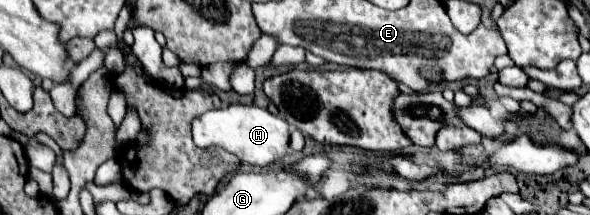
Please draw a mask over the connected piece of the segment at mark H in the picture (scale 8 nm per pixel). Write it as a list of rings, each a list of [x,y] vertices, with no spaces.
[[[230,103],[226,107],[206,111],[204,115],[196,117],[192,121],[192,135],[194,143],[202,149],[216,145],[236,155],[242,163],[248,163],[252,167],[266,167],[272,161],[282,159],[286,155],[290,141],[290,127],[284,119],[272,115],[268,109],[262,109],[258,105]]]

